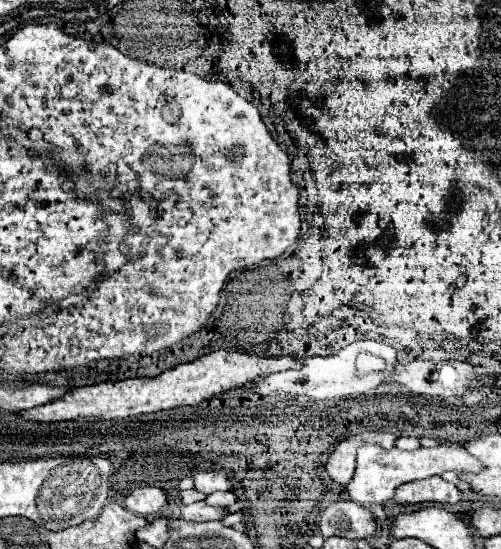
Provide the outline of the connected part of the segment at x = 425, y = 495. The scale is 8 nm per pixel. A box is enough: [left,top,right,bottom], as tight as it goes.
[394,477,460,505]

